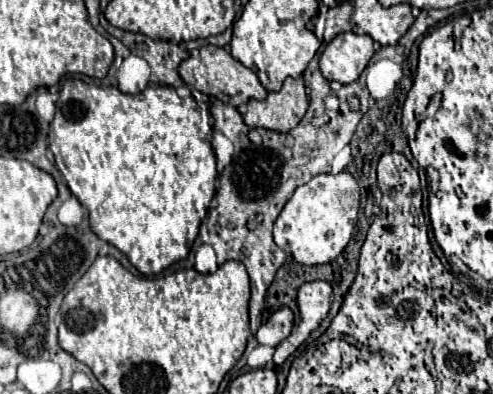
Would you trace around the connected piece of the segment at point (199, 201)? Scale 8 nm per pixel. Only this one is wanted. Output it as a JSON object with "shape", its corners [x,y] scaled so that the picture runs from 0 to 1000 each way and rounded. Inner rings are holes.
{"shape":[[[136,198],[120,228],[120,254],[116,254],[116,284],[112,299],[103,305],[101,335],[97,343],[99,381],[112,404],[112,421],[128,444],[136,472],[148,497],[181,533],[181,569],[185,584],[213,614],[221,614],[225,624],[241,629],[262,660],[266,670],[294,701],[318,701],[327,695],[335,680],[343,680],[347,670],[379,655],[400,589],[404,589],[404,569],[408,558],[420,548],[424,518],[436,497],[436,457],[440,457],[440,421],[436,421],[436,391],[428,368],[432,325],[426,294],[408,294],[406,272],[391,254],[391,244],[375,244],[367,249],[355,223],[343,218],[323,218],[323,223],[294,223],[286,234],[286,244],[266,244],[266,239],[249,239],[241,223],[233,218],[185,218],[172,213],[164,198]]]}

